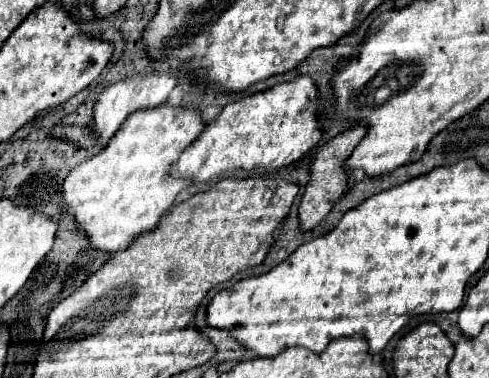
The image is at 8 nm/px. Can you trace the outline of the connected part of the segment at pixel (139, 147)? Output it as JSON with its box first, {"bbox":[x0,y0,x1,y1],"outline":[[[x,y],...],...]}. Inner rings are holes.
{"bbox":[61,107,205,253],"outline":[[[155,107],[147,111],[137,111],[127,117],[127,121],[119,127],[119,131],[111,137],[111,141],[105,145],[101,153],[97,153],[93,159],[81,163],[75,167],[69,177],[63,183],[61,189],[61,209],[63,213],[73,215],[75,227],[81,229],[91,243],[91,247],[113,253],[121,251],[135,239],[139,233],[153,229],[159,223],[159,217],[171,209],[175,203],[175,197],[185,189],[189,183],[181,179],[169,177],[169,167],[175,163],[181,155],[181,151],[191,145],[191,141],[197,139],[197,135],[203,131],[205,123],[201,121],[201,115],[189,109],[181,107]]]}

